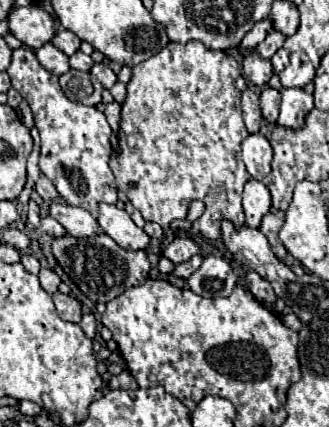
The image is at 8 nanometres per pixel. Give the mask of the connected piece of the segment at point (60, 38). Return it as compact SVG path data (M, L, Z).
M58 29L56 35L54 35L54 39L52 39L52 45L58 47L68 57L80 49L80 43L82 41L78 39L78 35L74 35L72 31L66 31L66 29Z

